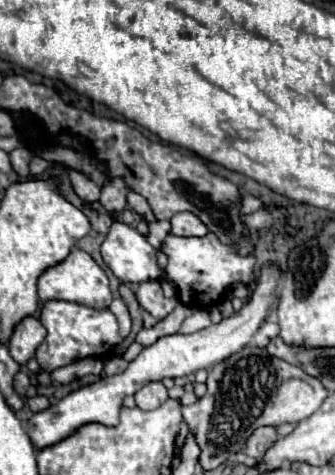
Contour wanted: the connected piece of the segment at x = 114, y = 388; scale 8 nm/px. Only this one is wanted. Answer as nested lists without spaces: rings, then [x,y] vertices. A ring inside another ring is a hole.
[[[267,264],[261,270],[259,282],[253,290],[251,300],[241,308],[241,312],[233,314],[231,318],[221,320],[219,324],[211,324],[209,328],[203,328],[195,334],[171,334],[159,338],[155,344],[143,348],[139,356],[129,364],[129,368],[121,374],[115,376],[105,376],[95,384],[89,384],[85,388],[79,388],[59,402],[51,404],[47,410],[37,412],[29,418],[29,438],[33,440],[35,450],[47,448],[49,444],[57,444],[57,440],[65,440],[65,436],[71,436],[77,432],[77,428],[97,422],[105,424],[109,428],[119,424],[119,410],[123,404],[123,398],[129,394],[135,394],[141,390],[145,384],[153,380],[163,380],[163,378],[179,378],[179,376],[189,376],[201,368],[211,368],[219,364],[221,360],[229,358],[231,354],[239,352],[259,330],[263,320],[269,316],[271,306],[277,302],[277,290],[279,290],[279,280],[281,272],[275,264]]]

